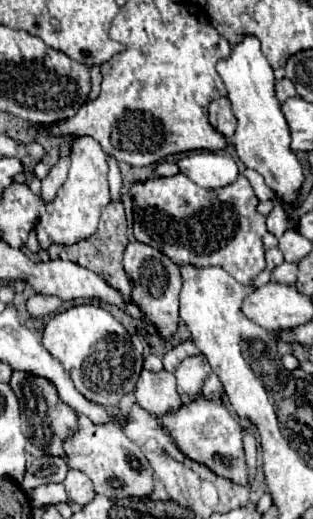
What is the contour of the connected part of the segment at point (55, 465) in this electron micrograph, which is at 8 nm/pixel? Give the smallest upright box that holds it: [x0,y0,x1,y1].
[21,456,69,494]

